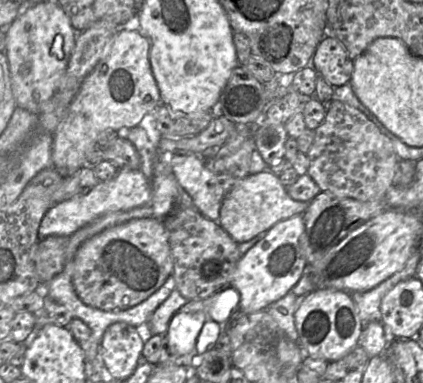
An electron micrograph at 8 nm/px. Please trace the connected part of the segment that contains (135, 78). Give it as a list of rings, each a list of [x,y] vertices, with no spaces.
[[[120,28],[116,33],[104,57],[82,82],[64,120],[53,133],[52,168],[61,175],[70,176],[87,166],[88,155],[95,149],[97,137],[102,131],[107,129],[119,131],[121,128],[136,127],[146,114],[153,112],[161,104],[160,91],[152,73],[149,52],[150,41],[140,30]]]

